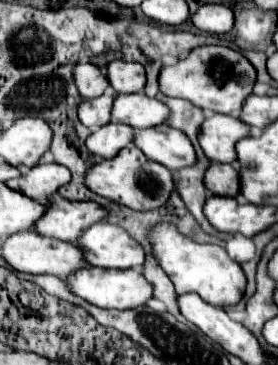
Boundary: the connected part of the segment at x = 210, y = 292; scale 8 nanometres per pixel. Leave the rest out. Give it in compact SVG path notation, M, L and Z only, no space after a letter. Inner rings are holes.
M162 223L150 231L150 241L154 245L154 255L160 261L166 275L172 279L176 293L198 293L202 301L214 307L232 307L236 305L246 291L246 275L242 267L228 257L228 253L218 245L200 245L192 239L178 233L174 225Z

